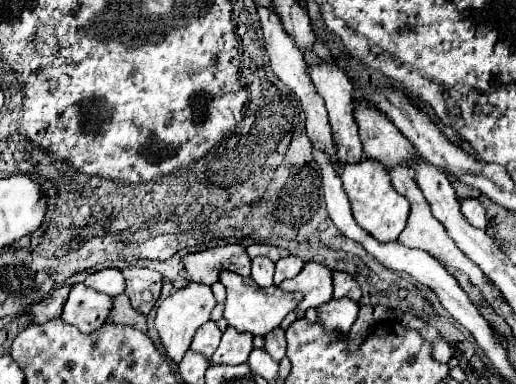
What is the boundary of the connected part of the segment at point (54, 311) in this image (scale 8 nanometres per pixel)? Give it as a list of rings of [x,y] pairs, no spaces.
[[[61,286],[57,288],[49,298],[45,298],[43,302],[35,304],[31,314],[35,318],[37,324],[43,324],[43,322],[49,322],[53,318],[59,318],[61,312],[63,312],[63,306],[65,306],[65,300],[69,296],[69,288],[71,286]]]

